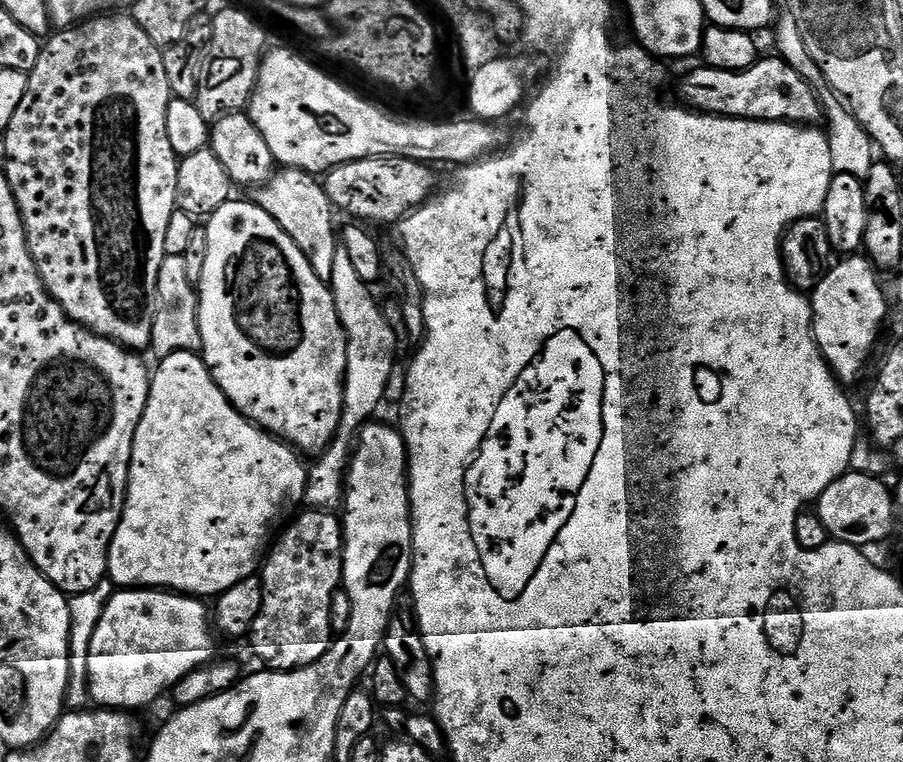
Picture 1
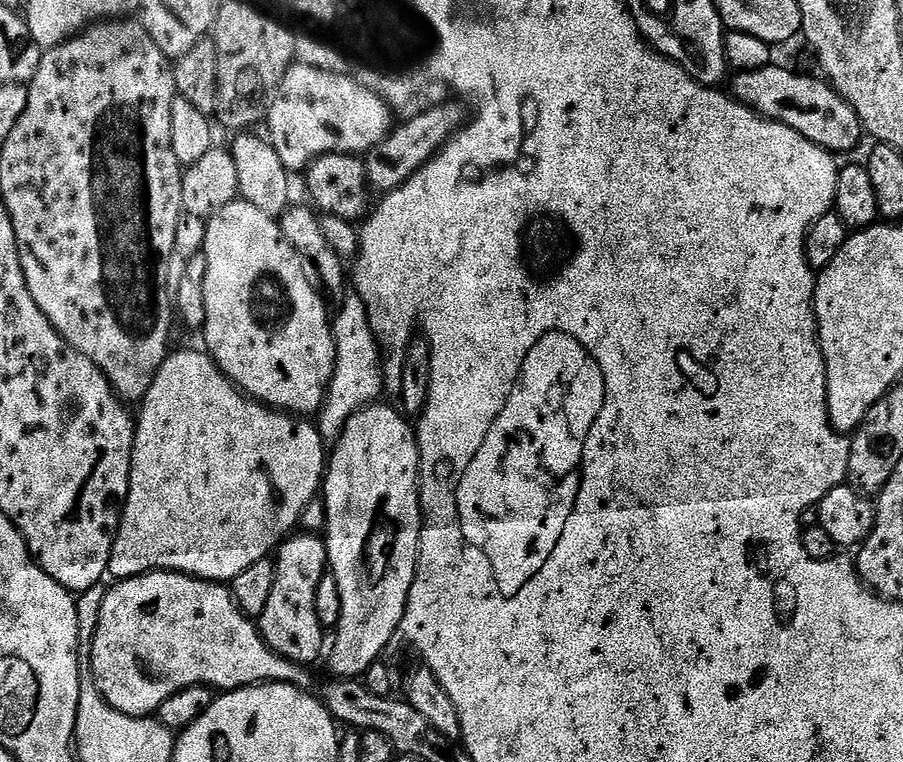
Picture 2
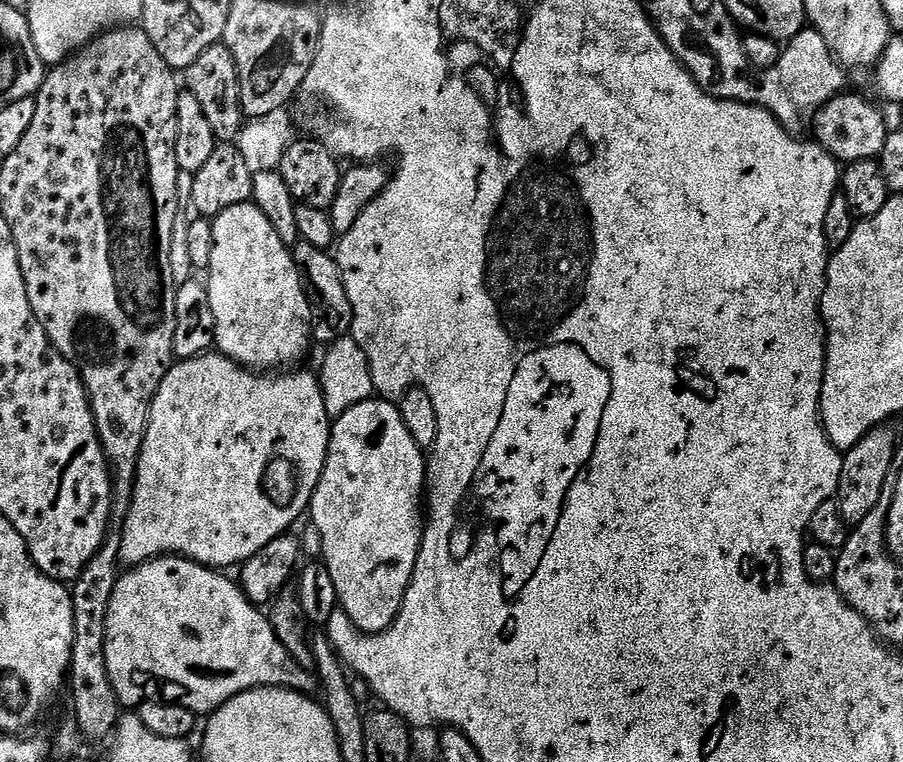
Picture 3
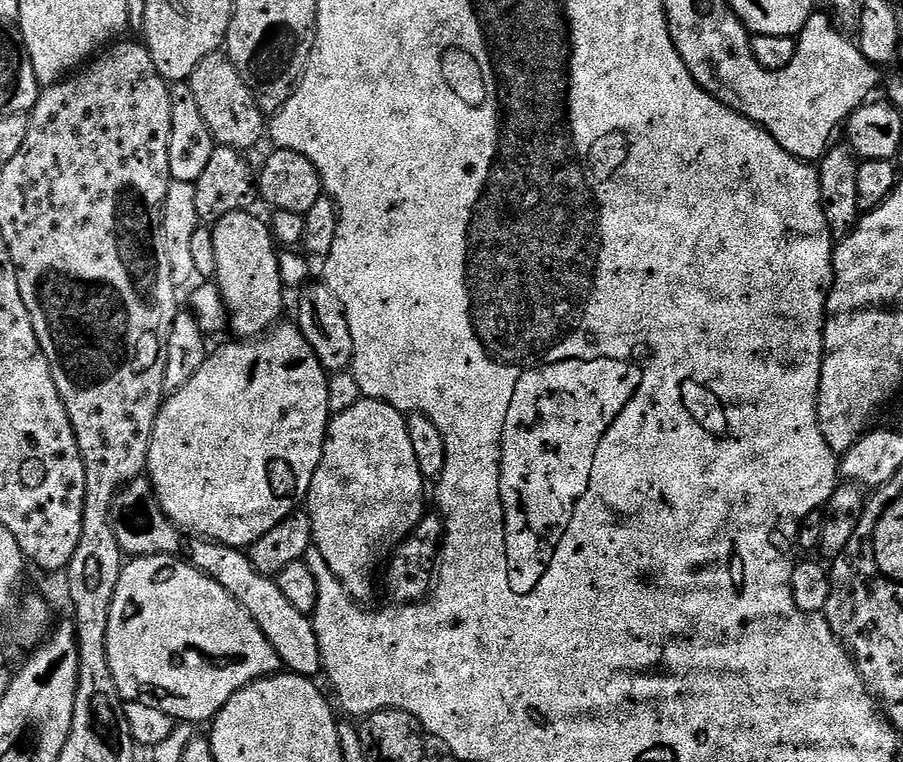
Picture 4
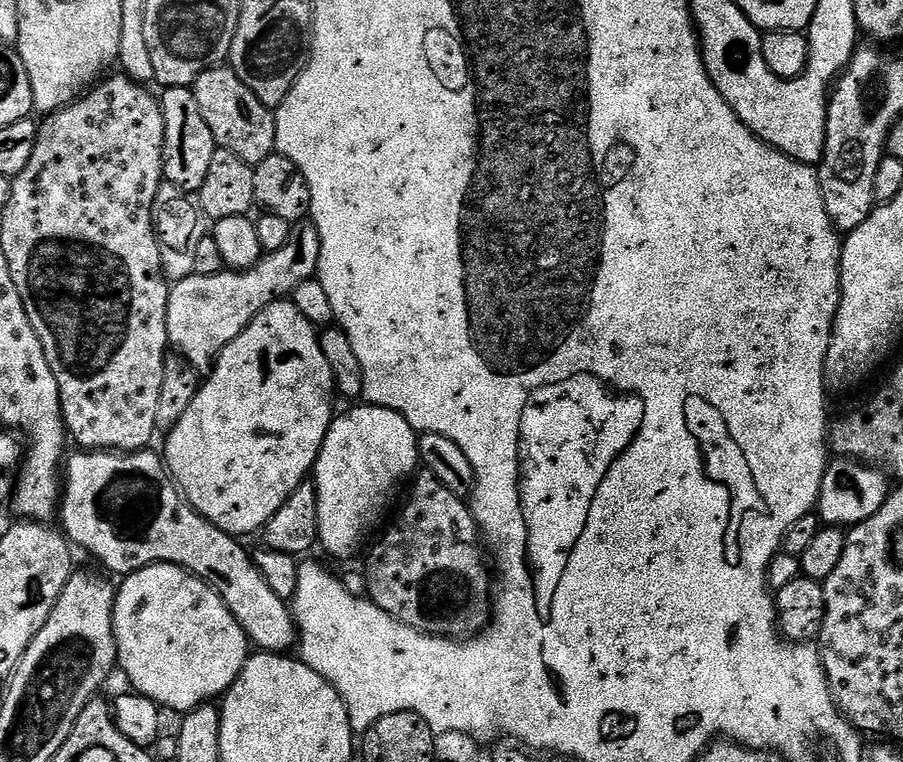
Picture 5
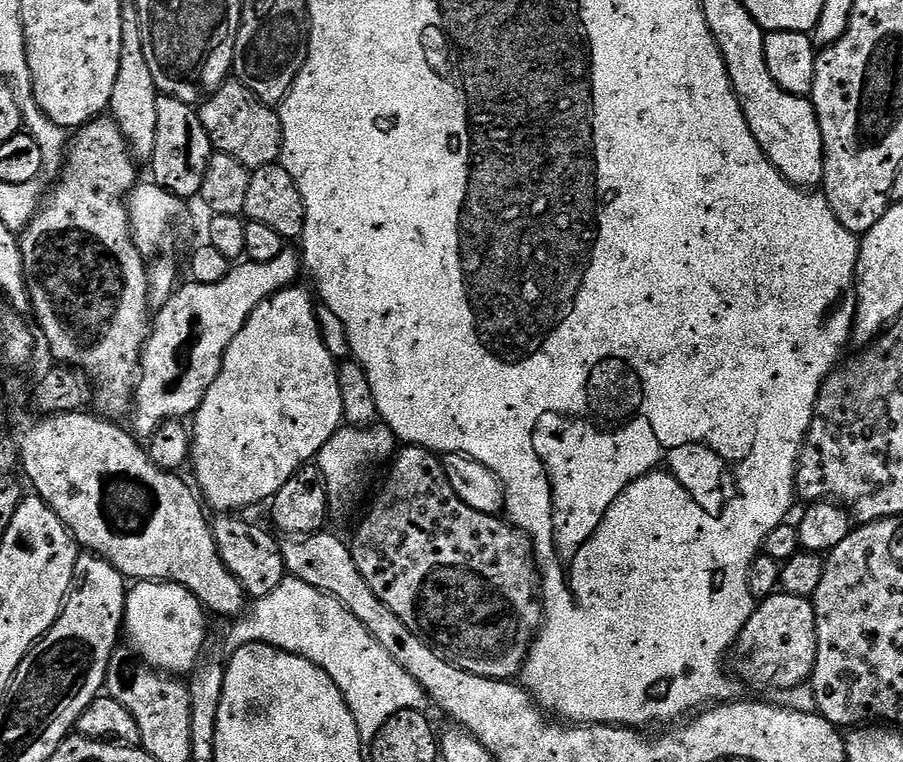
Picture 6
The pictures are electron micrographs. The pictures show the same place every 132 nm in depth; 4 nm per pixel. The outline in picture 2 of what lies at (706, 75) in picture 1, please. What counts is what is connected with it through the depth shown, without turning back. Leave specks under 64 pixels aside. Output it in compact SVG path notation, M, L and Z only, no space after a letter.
M769 66L753 72L736 72L731 77L731 95L740 104L751 108L757 116L790 126L802 138L814 142L827 152L852 152L860 144L862 129L858 114L841 98L827 80L816 76L803 76L788 68Z

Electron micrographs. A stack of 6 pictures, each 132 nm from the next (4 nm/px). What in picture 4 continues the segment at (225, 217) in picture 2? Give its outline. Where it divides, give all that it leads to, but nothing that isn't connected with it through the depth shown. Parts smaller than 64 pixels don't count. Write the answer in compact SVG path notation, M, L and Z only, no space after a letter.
M251 211L226 214L212 228L214 255L218 257L218 270L214 280L228 310L233 337L255 338L263 336L281 319L286 289L279 274L278 245L272 238L269 225Z

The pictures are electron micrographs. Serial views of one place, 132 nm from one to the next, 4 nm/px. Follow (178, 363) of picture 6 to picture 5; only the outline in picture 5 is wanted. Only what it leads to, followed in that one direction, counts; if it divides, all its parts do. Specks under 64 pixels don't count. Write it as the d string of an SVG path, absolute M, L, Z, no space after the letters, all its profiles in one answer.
M311 222L293 227L282 250L261 255L252 268L225 270L209 276L195 274L175 281L168 294L168 342L185 356L187 363L197 370L211 369L217 356L266 306L276 300L291 297L300 283L313 279L320 267L322 242Z

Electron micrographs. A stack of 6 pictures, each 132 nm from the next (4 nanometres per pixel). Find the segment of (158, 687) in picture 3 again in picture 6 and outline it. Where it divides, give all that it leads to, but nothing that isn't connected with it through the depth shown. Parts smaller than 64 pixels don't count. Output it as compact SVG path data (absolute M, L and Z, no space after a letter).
M145 580L133 583L124 601L123 627L126 636L132 639L131 647L150 667L177 678L191 673L200 663L204 635L208 632L207 618L200 599L182 585L171 582Z

